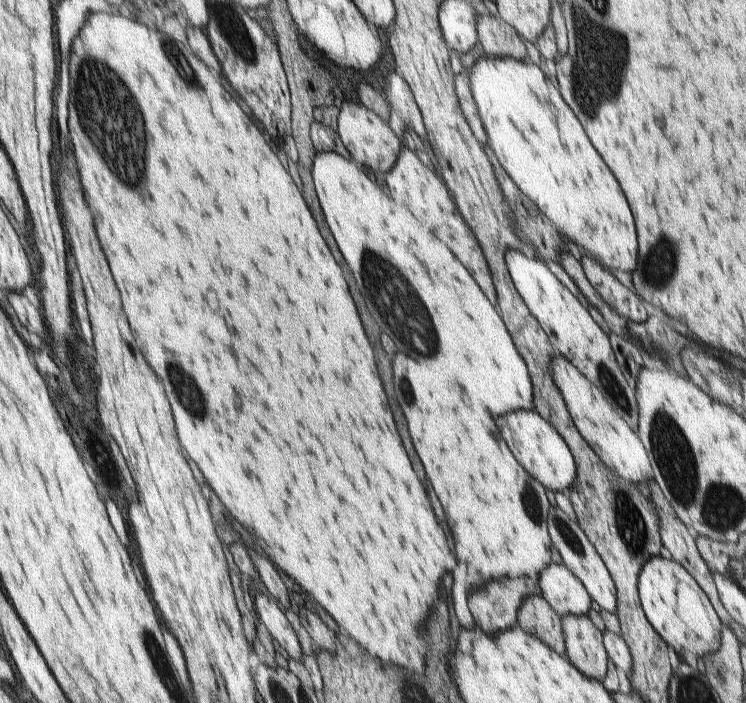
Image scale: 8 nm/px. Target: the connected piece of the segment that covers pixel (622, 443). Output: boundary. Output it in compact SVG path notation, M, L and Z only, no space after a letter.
M555 353L552 361L551 374L554 376L556 386L563 393L566 408L574 421L574 426L584 437L588 446L596 452L598 458L611 468L620 478L639 485L653 478L653 470L648 462L648 450L644 448L643 441L638 433L608 404L602 396L599 387L592 383L586 375L579 370L565 356Z

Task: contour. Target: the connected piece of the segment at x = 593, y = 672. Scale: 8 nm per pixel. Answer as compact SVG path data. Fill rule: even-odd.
M568 614L561 618L565 640L565 656L584 676L604 682L606 676L606 650L602 644L602 632L591 618Z

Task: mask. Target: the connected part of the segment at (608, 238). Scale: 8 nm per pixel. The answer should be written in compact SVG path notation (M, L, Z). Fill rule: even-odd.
M488 56L479 57L468 70L468 82L486 130L487 143L520 192L536 204L536 208L556 226L560 234L574 241L583 255L594 257L608 270L632 272L636 266L640 270L640 238L636 230L636 218L628 208L628 200L624 198L618 180L610 172L611 167L598 154L598 148L591 141L583 123L562 98L558 78L552 78L544 66L537 66L531 60Z

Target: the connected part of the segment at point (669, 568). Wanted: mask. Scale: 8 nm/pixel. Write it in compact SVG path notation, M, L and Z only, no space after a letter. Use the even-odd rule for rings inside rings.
M661 556L651 558L640 571L638 592L648 622L676 654L688 650L694 658L706 658L720 648L720 617L704 590L679 562Z

